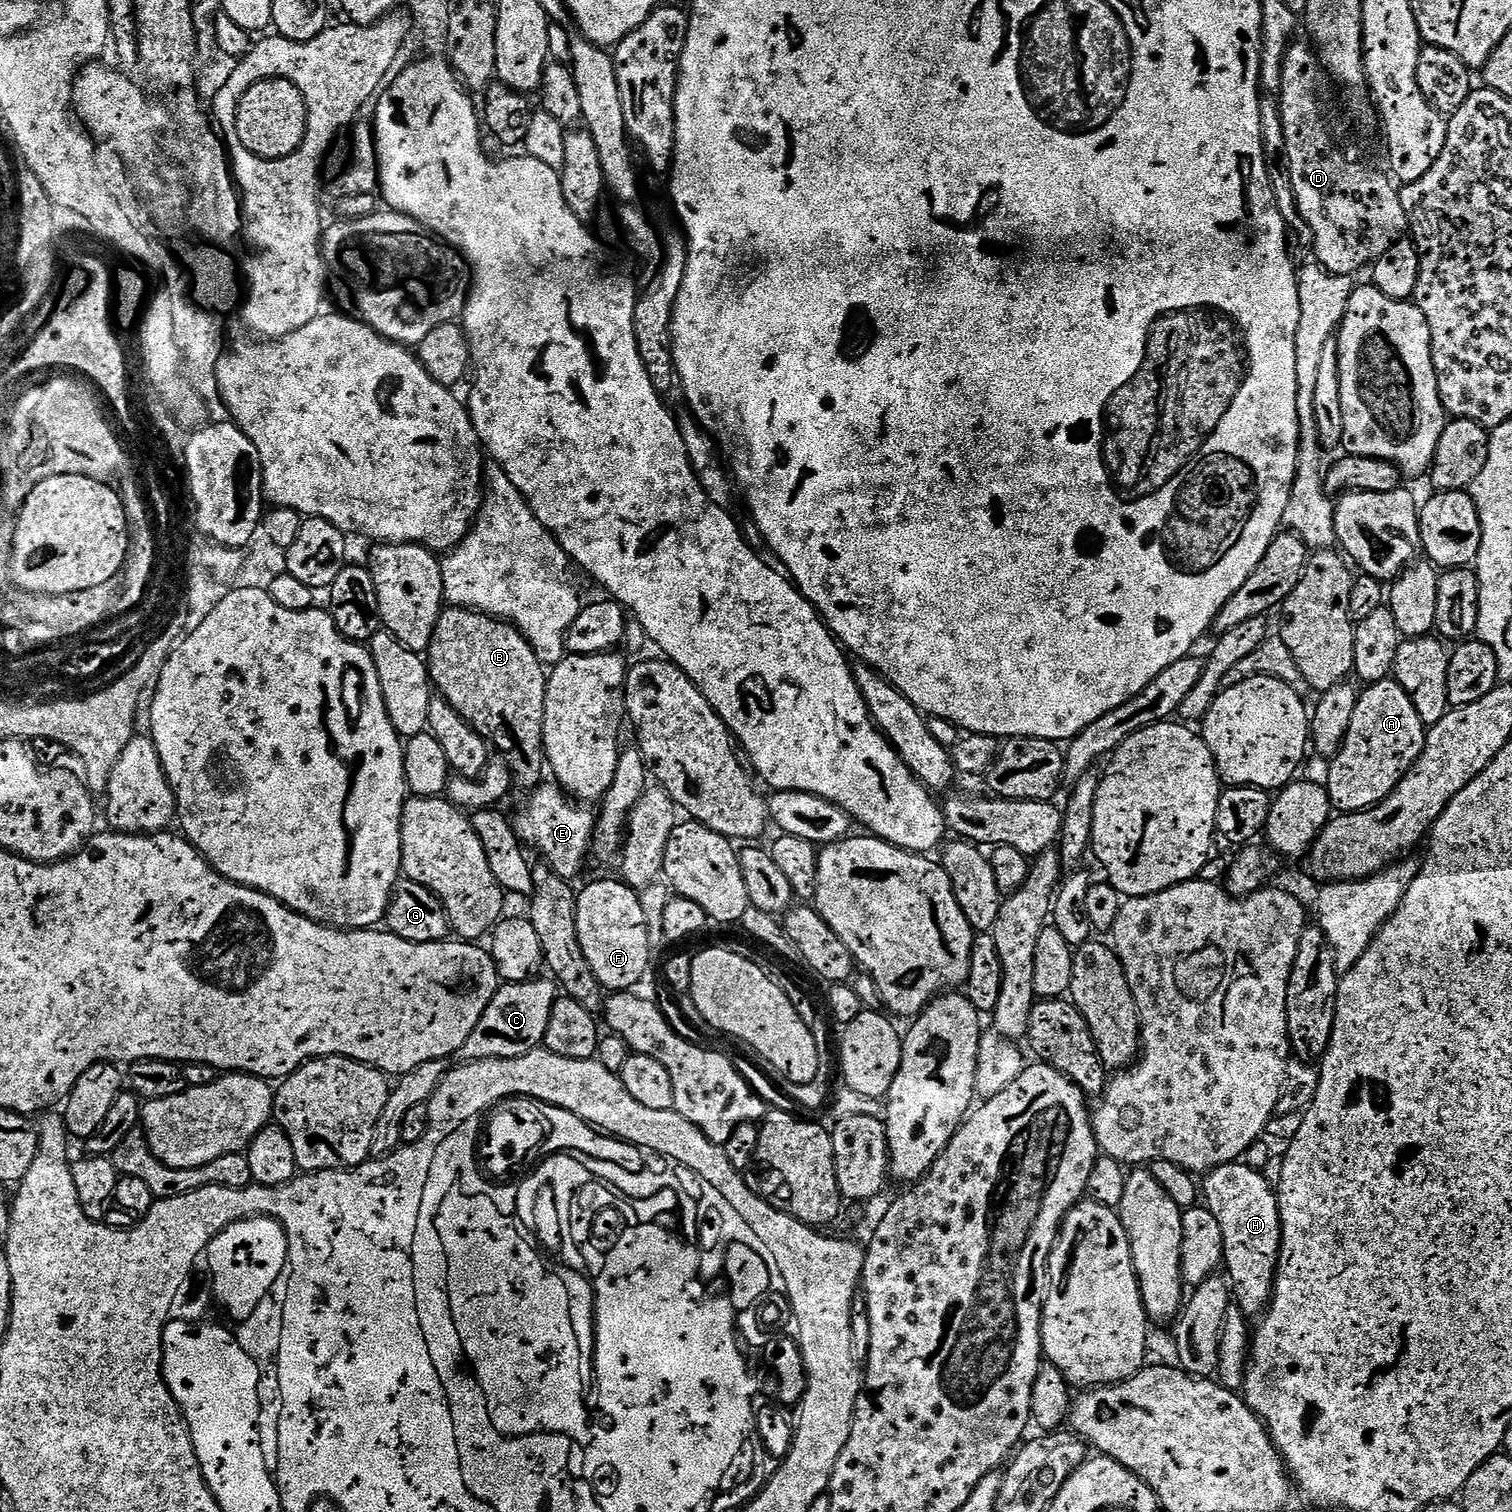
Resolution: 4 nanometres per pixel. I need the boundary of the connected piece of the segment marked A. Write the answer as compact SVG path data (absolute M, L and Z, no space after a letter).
M1395 679L1378 681L1369 684L1360 692L1358 702L1354 706L1354 718L1350 718L1350 730L1342 742L1336 756L1331 757L1328 768L1326 787L1328 797L1332 800L1333 809L1337 813L1366 812L1381 804L1398 786L1400 779L1408 773L1410 766L1422 754L1426 725L1422 718L1418 718L1418 710L1414 710L1414 702L1402 690L1402 686Z

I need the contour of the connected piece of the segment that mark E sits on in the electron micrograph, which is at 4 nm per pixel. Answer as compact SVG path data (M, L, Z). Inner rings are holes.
M555 782L541 783L540 787L535 789L529 796L532 797L529 798L528 805L517 816L514 816L517 835L529 849L531 847L537 848L544 855L541 856L543 863L549 864L563 880L575 881L575 876L583 870L584 859L587 858L588 852L590 856L590 849L594 844L597 813L593 809L592 812L588 809L591 807L570 798L568 793Z

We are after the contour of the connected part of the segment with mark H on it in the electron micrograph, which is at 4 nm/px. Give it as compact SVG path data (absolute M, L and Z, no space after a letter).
M1233 1162L1218 1166L1213 1172L1207 1173L1202 1180L1202 1200L1203 1203L1212 1211L1214 1218L1218 1218L1218 1226L1222 1226L1222 1242L1224 1243L1223 1267L1228 1267L1226 1271L1227 1279L1230 1281L1234 1304L1244 1312L1248 1318L1259 1317L1272 1302L1272 1288L1276 1285L1276 1268L1280 1264L1280 1243L1282 1242L1282 1222L1280 1221L1280 1207L1276 1201L1276 1194L1271 1184L1266 1182L1261 1169L1251 1168L1250 1165L1243 1162Z

